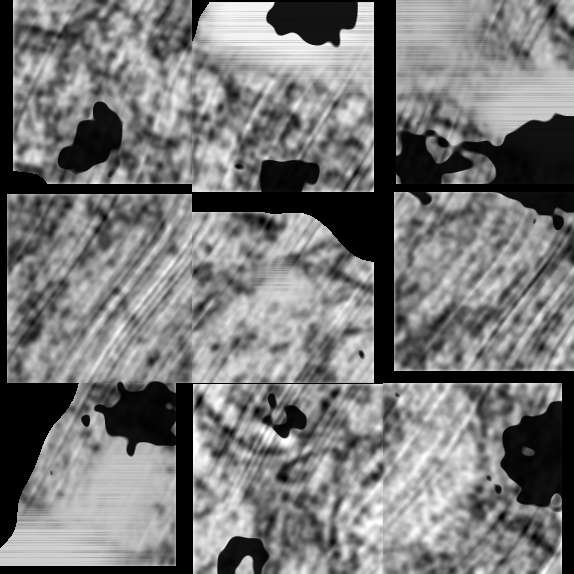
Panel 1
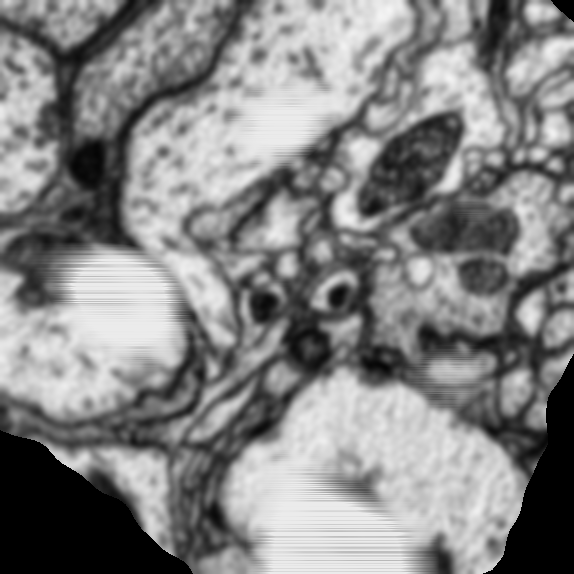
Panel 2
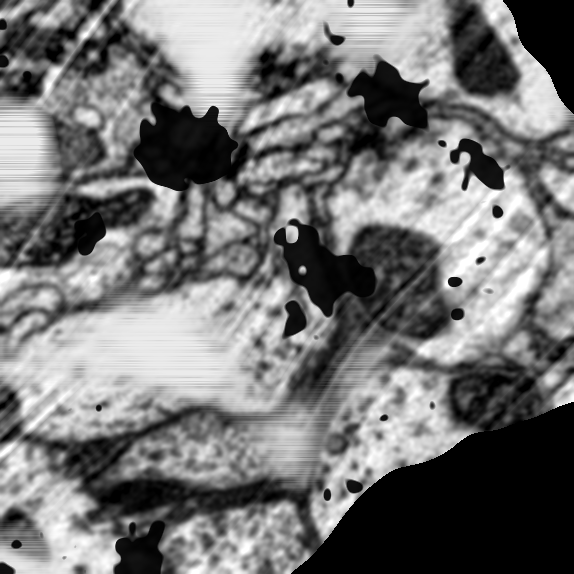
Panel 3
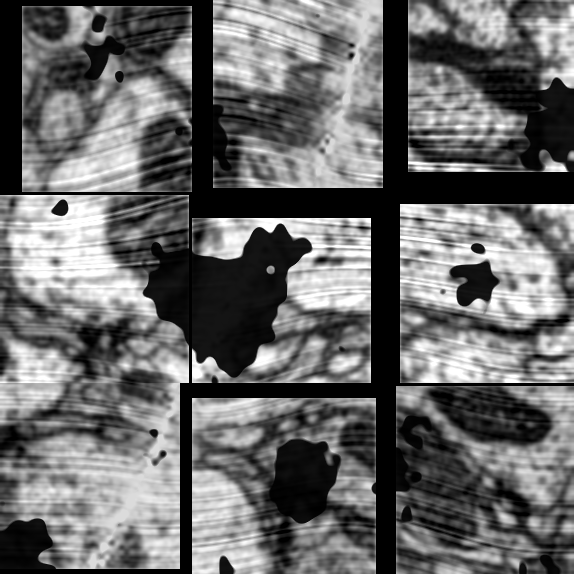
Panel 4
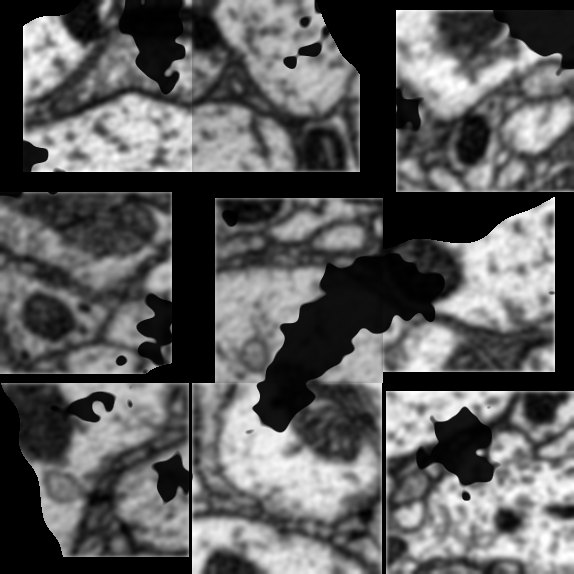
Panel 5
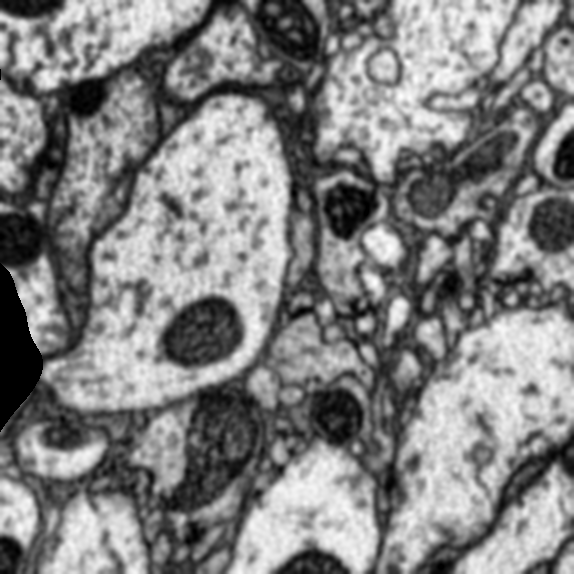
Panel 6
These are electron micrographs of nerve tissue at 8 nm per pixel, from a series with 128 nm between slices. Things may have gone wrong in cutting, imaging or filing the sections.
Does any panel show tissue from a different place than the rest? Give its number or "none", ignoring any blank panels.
none

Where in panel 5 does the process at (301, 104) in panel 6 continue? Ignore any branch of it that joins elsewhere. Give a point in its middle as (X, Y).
(551, 399)

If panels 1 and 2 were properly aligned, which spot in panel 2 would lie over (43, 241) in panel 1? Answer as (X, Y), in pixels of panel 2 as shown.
(394, 144)

